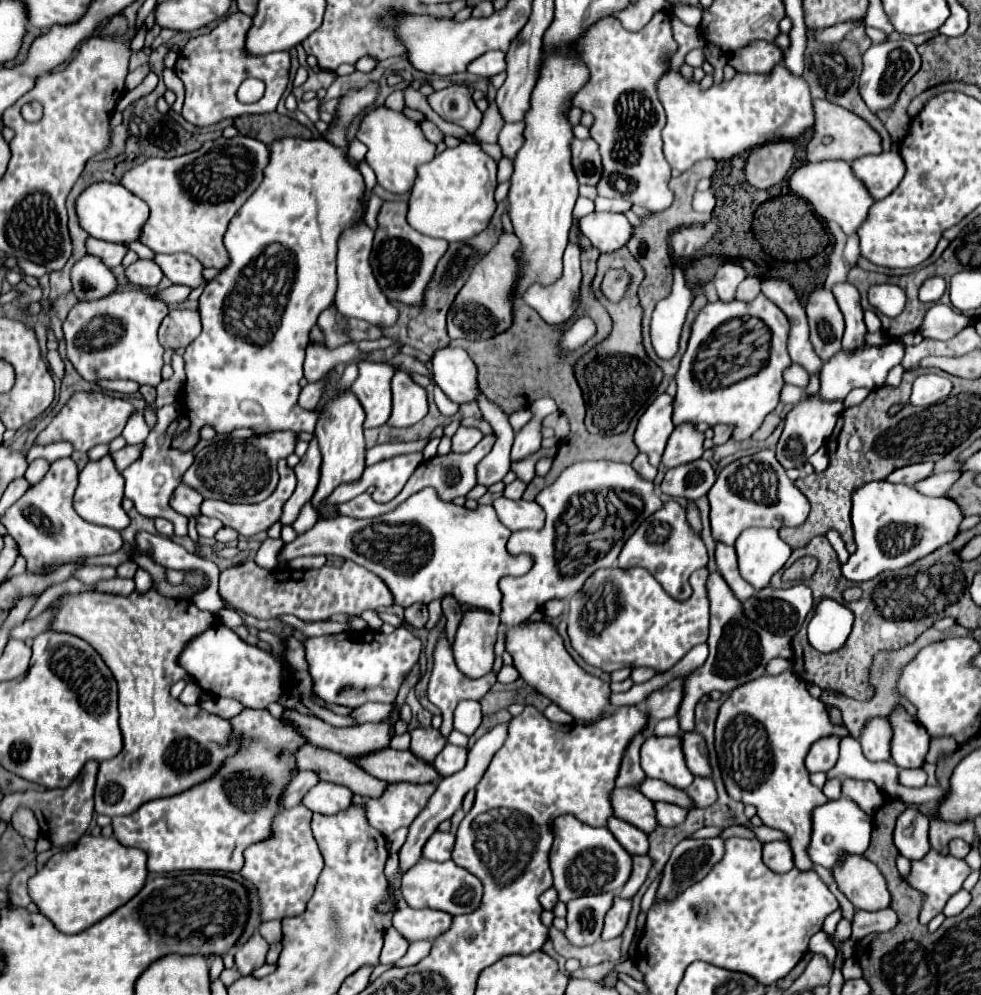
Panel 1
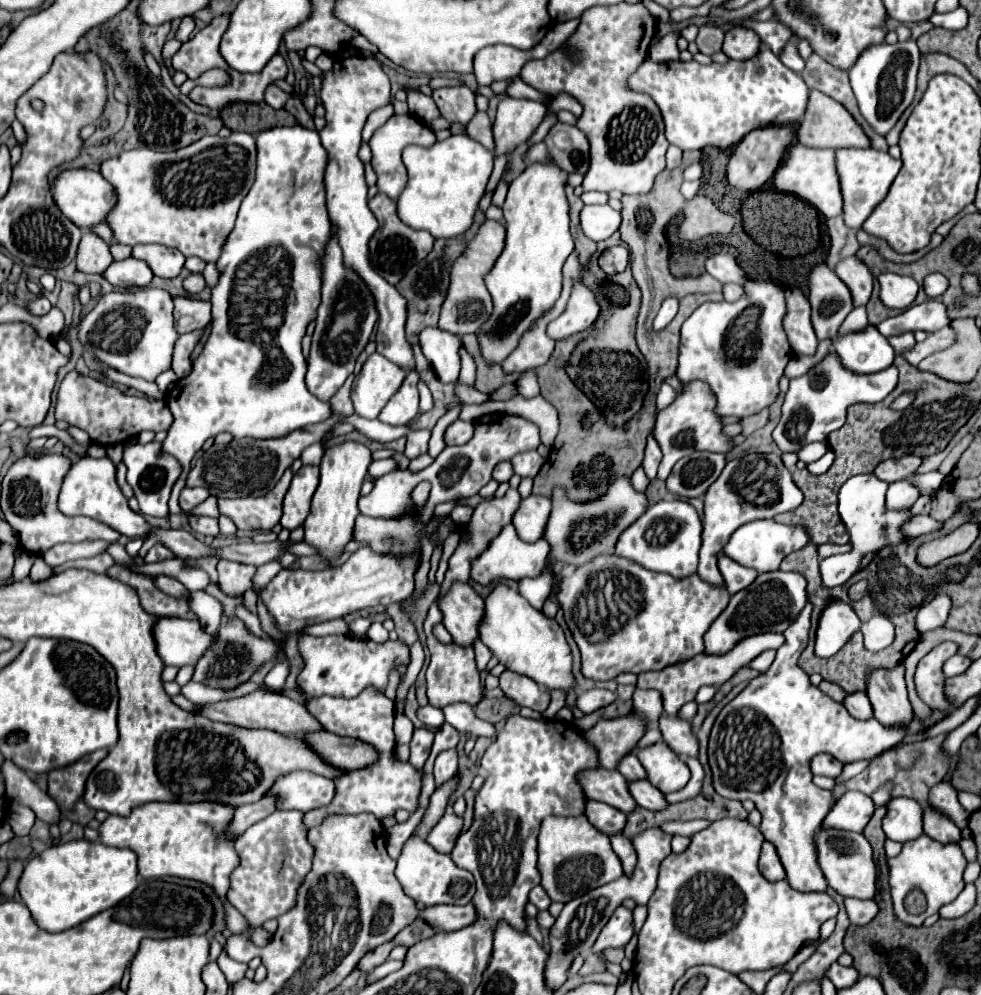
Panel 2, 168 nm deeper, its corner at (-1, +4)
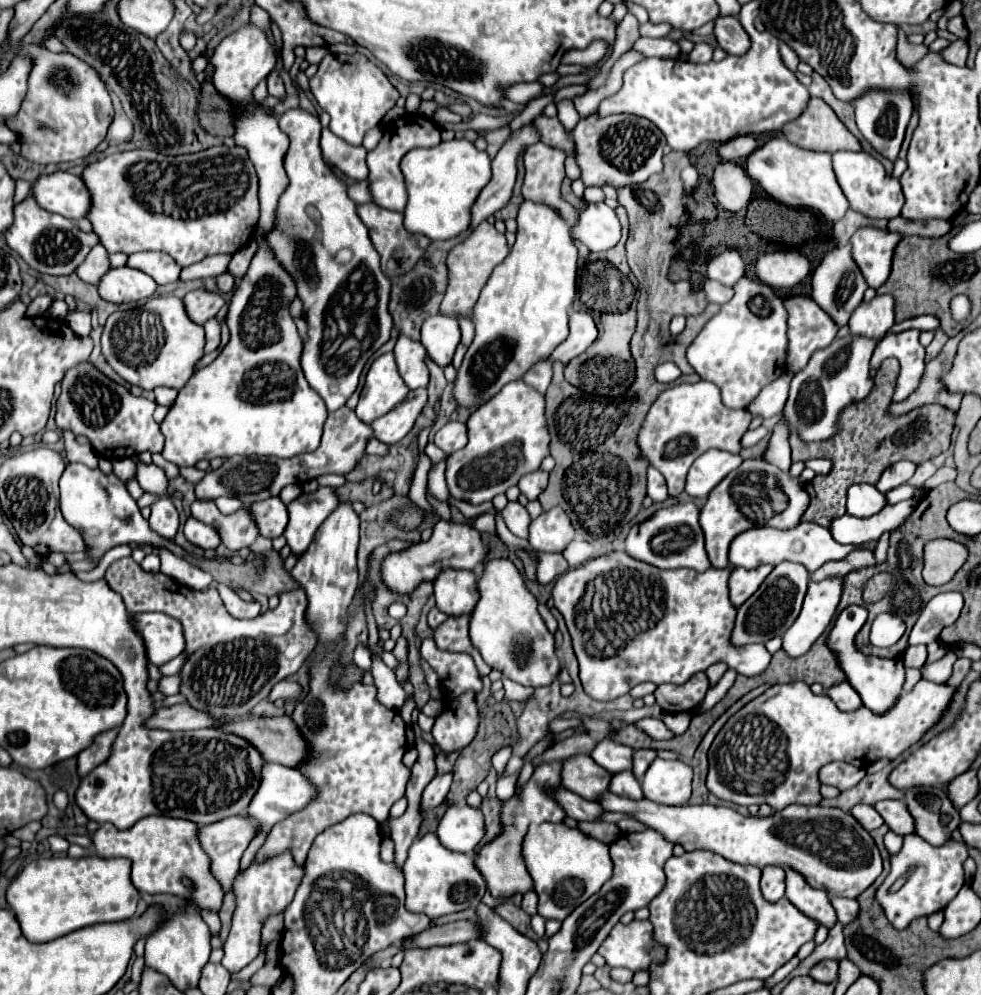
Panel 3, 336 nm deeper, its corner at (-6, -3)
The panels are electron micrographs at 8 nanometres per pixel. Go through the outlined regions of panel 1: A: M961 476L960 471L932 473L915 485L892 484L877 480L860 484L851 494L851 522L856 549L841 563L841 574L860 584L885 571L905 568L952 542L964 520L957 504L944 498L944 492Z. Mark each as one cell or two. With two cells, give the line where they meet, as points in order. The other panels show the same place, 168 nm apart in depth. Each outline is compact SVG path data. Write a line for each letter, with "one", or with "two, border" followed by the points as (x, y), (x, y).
A: two, border (912, 486), (921, 494), (943, 496)

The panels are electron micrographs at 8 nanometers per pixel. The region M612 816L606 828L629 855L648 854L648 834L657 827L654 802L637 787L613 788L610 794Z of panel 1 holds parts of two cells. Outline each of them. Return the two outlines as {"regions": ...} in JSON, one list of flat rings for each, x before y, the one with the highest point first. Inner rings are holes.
{"regions":[[[637,787,613,788,610,804,613,816,629,822,646,834,657,827,654,802,643,796]],[[610,816,606,822,611,835,615,836,615,840,625,848,629,855,646,855,648,854,648,834,643,830,639,830,636,826,632,826,629,822,625,822,616,816]]]}

